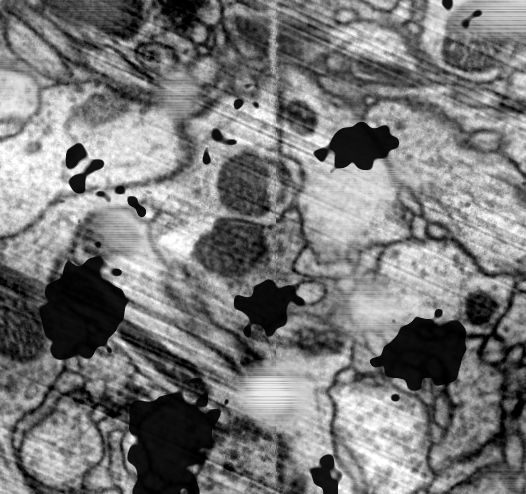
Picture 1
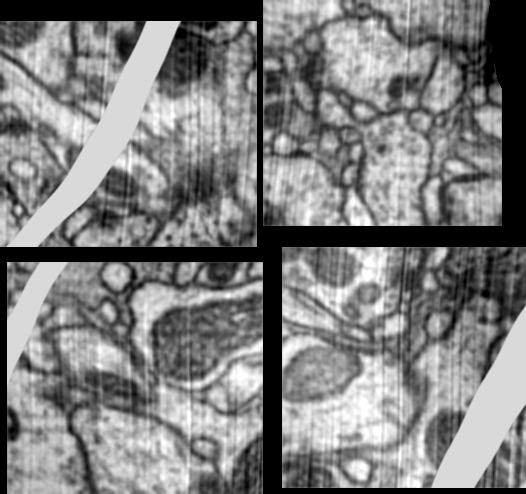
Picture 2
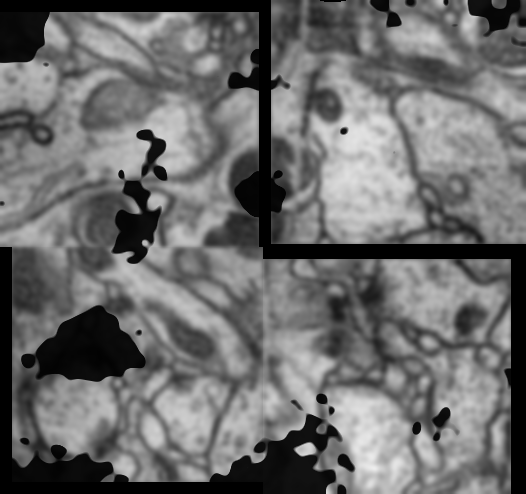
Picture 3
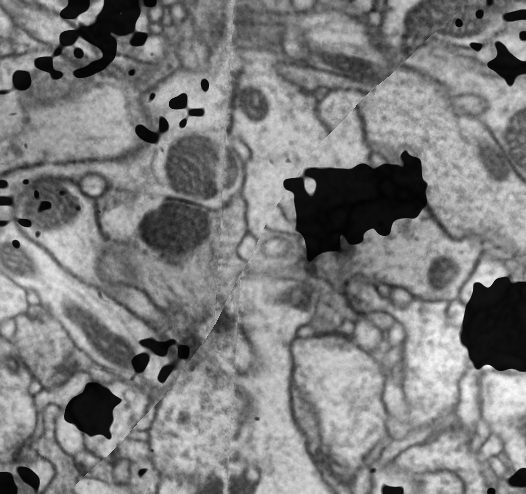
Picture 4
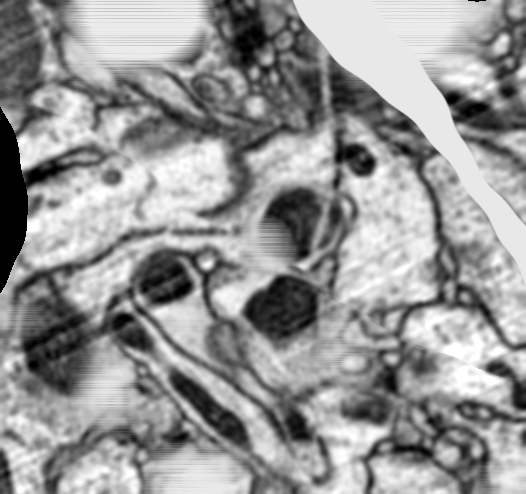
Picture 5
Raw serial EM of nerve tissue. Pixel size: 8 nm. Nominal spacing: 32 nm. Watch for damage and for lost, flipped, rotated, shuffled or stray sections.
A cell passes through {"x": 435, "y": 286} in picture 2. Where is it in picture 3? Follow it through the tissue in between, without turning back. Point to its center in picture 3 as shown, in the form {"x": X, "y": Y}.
{"x": 240, "y": 26}

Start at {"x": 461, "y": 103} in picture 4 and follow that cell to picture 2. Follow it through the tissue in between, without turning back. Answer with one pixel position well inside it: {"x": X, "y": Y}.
{"x": 204, "y": 448}

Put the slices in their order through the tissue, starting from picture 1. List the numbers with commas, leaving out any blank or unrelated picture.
1, 5, 4, 3, 2

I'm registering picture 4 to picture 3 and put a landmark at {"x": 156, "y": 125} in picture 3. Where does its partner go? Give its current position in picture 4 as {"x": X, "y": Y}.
{"x": 93, "y": 107}

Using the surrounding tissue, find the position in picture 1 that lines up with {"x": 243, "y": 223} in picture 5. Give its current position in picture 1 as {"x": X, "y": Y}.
{"x": 201, "y": 186}

